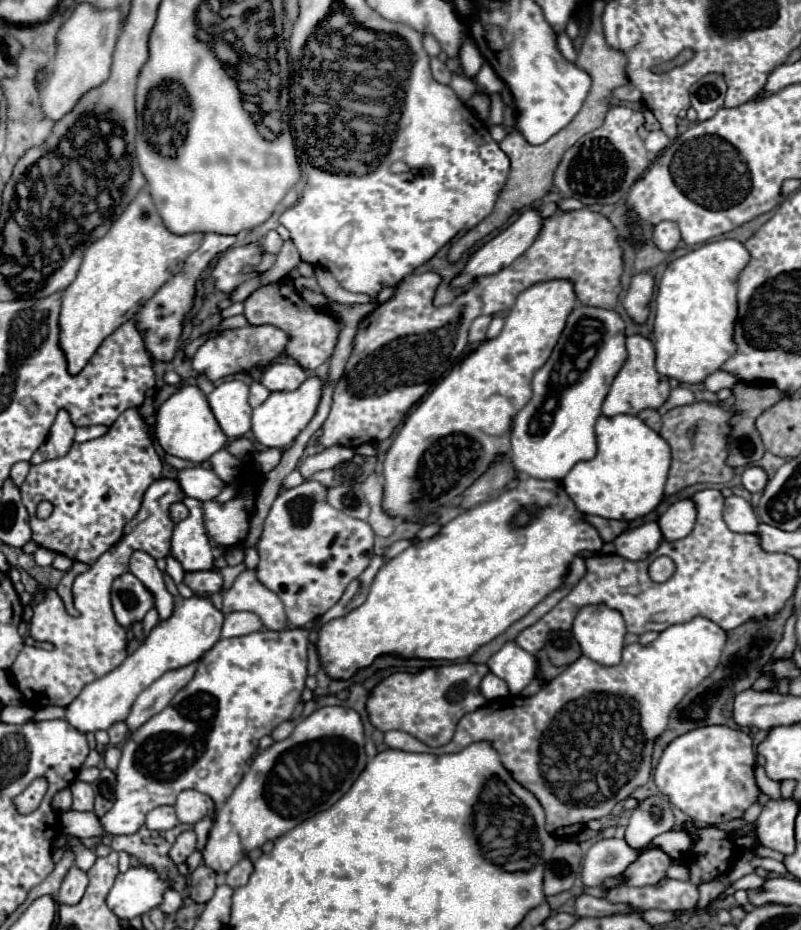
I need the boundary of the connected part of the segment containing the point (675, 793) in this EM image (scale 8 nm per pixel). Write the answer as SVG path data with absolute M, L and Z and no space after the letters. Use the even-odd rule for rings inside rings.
M712 725L706 729L694 729L694 733L686 733L674 739L660 757L660 763L654 771L654 783L660 789L660 793L670 799L674 807L684 811L692 819L710 823L710 825L720 825L720 823L740 819L744 811L752 803L756 803L760 791L754 781L754 763L756 763L756 753L748 733L740 729L730 729L724 725Z

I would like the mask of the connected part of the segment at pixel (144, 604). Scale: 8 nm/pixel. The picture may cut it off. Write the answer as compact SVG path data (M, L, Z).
M128 571L114 579L112 607L118 623L130 627L134 621L142 621L148 609L154 607L154 595Z

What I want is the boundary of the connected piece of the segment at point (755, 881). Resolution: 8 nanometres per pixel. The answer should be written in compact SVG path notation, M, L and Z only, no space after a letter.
M750 873L750 875L744 875L742 879L738 879L726 893L734 893L736 889L758 889L758 887L762 887L762 883L764 883L764 879L760 875Z

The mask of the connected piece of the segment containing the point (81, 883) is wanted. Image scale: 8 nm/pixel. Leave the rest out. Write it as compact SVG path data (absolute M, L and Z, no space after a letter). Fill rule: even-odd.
M74 865L64 877L62 887L56 895L56 901L66 903L66 905L76 905L82 899L82 893L86 891L86 885L88 885L86 873Z

